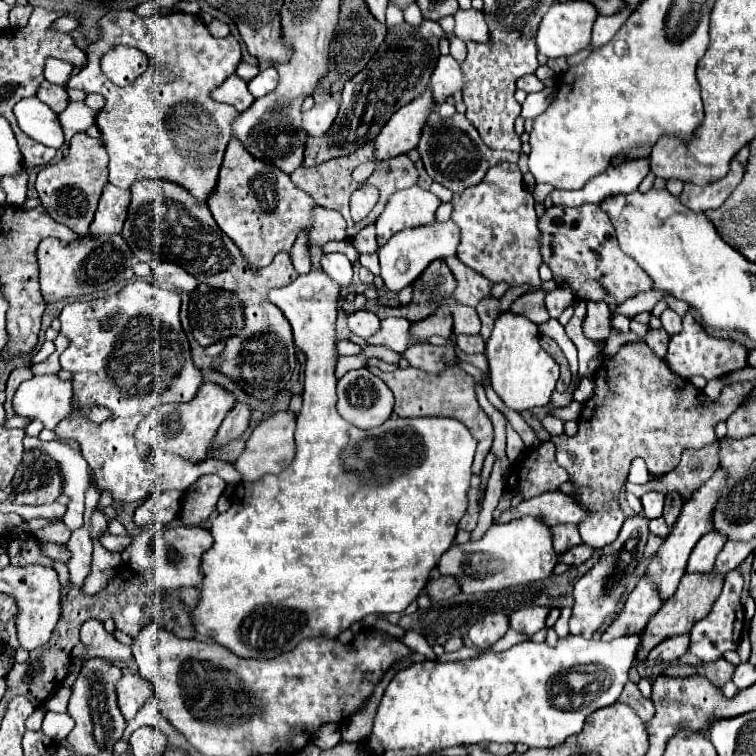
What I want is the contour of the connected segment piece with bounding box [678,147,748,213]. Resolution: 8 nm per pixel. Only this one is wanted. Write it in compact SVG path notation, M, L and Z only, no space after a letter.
M744 147L730 163L730 173L706 187L700 185L692 185L692 183L684 183L684 191L678 197L682 201L682 205L686 205L692 211L708 211L708 209L718 209L728 195L738 187L738 183L744 177L746 171L746 163L748 163L748 147Z

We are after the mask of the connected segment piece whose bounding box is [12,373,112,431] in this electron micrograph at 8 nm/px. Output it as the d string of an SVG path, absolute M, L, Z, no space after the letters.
M56 373L38 375L38 377L32 377L32 379L24 381L16 389L16 393L12 397L12 407L14 407L14 413L18 417L34 417L34 419L40 419L44 423L44 427L50 429L50 431L56 429L58 421L62 421L66 417L74 417L74 413L78 413L78 417L86 417L86 421L90 421L90 423L100 423L100 421L106 421L106 419L112 417L110 409L106 409L106 407L74 409L74 405L72 405L72 383L60 379Z

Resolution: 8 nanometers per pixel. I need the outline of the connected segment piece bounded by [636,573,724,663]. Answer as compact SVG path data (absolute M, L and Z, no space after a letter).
M686 573L682 577L674 597L668 599L666 605L662 605L662 609L654 617L650 617L650 621L644 629L644 635L642 635L642 645L638 647L638 653L636 653L636 663L644 661L650 653L650 649L654 649L654 645L662 643L664 639L670 639L670 637L676 637L682 633L690 633L694 623L698 623L702 617L706 617L706 613L710 613L714 601L718 599L718 595L722 591L722 583L724 583L724 577L714 577L712 573L706 573L706 575L688 575Z

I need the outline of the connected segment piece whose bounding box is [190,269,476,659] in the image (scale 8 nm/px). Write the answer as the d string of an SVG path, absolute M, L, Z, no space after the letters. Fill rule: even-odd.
M312 269L306 275L300 275L294 283L272 289L268 293L270 301L282 309L286 319L292 325L296 347L306 353L306 379L304 379L304 405L298 415L296 423L296 457L294 461L280 473L280 475L266 475L262 481L254 483L240 483L234 489L232 505L226 513L220 513L212 521L212 537L214 545L210 551L202 555L202 587L200 587L200 601L190 613L190 621L196 629L196 633L212 637L216 643L224 645L238 657L252 657L252 659L272 659L282 653L292 651L304 637L312 635L326 635L326 637L338 637L344 629L348 629L352 623L362 621L370 613L402 613L420 591L426 587L430 571L438 565L442 553L450 549L454 543L458 521L466 513L468 497L466 491L470 487L472 477L472 459L476 451L476 439L470 435L470 431L458 423L456 419L444 419L444 417L418 417L418 419L388 419L384 425L362 431L354 425L350 425L346 419L340 417L336 411L336 363L338 363L338 351L336 351L336 315L338 315L338 299L340 299L340 285L330 279L322 269ZM358 453L372 453L370 461L360 461Z

